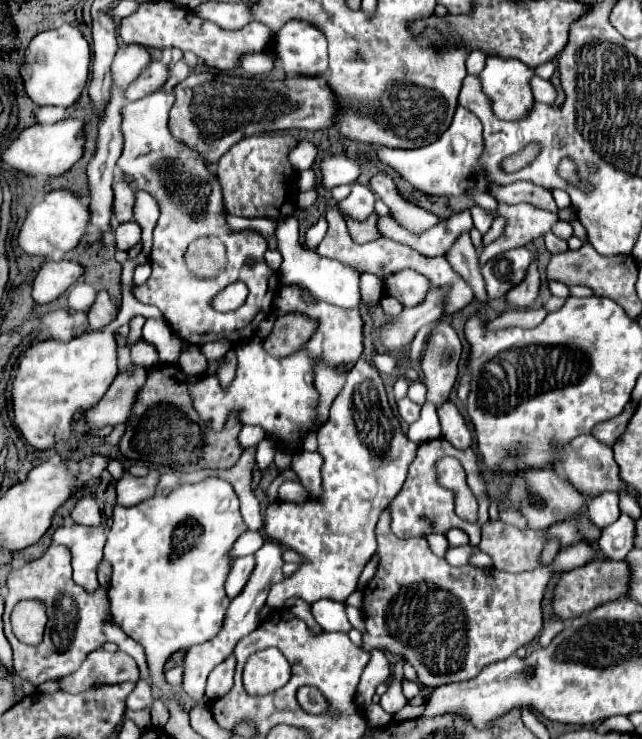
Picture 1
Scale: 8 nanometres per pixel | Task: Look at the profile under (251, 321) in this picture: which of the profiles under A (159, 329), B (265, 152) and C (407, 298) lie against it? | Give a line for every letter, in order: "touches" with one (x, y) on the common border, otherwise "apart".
A: touches (171, 329)
B: touches (221, 192)
C: apart

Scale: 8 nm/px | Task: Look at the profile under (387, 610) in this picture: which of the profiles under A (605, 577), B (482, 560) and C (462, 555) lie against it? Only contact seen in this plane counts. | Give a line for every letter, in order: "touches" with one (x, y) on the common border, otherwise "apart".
A: touches (579, 566)
B: touches (479, 567)
C: touches (452, 564)

